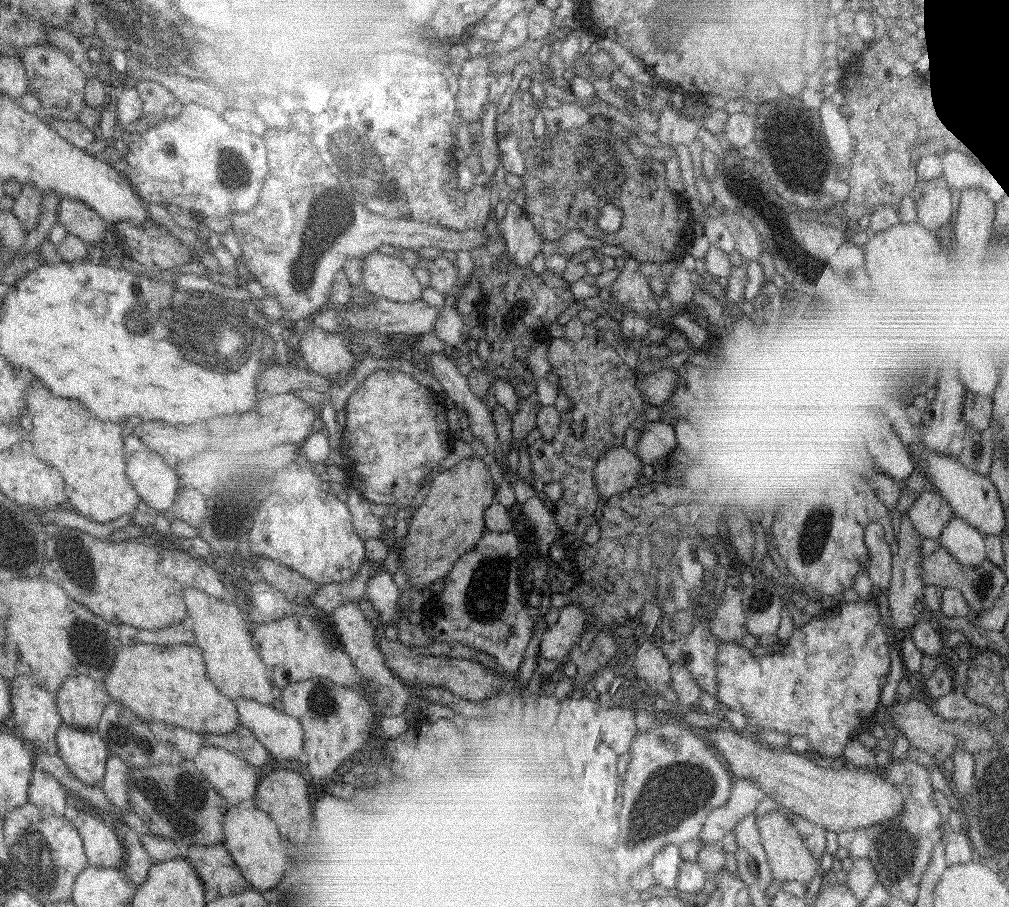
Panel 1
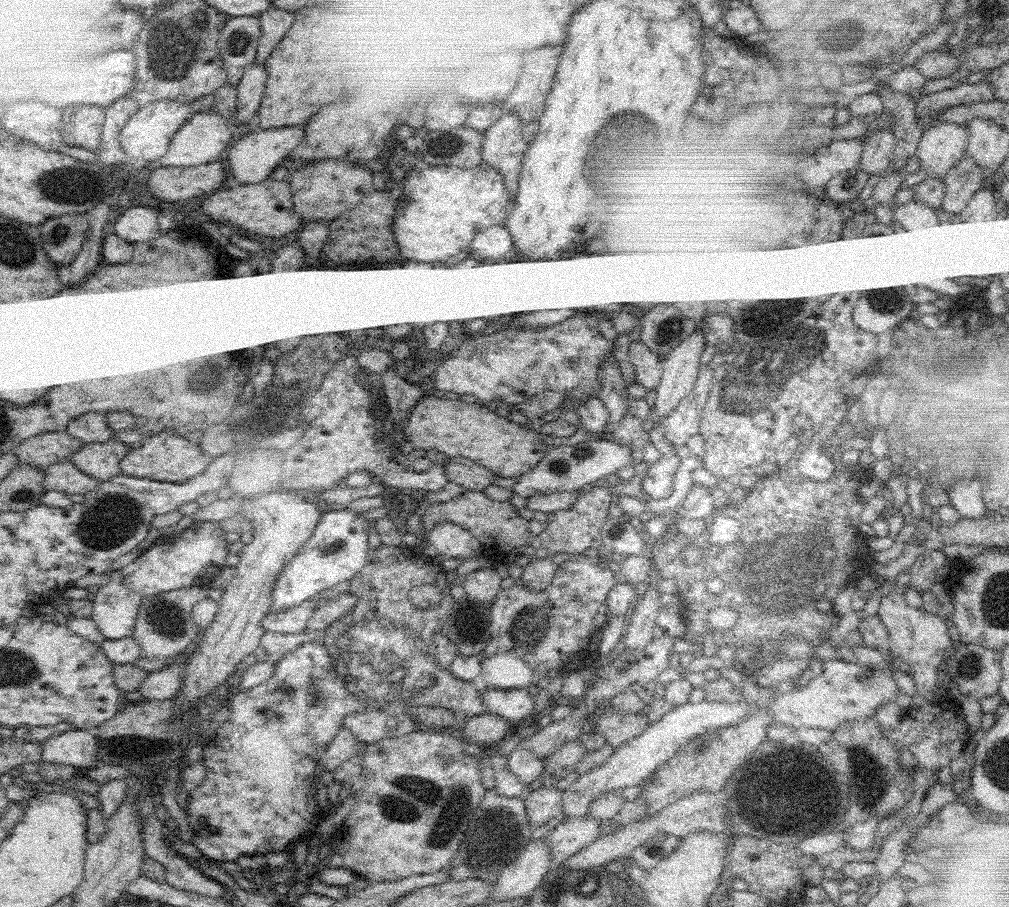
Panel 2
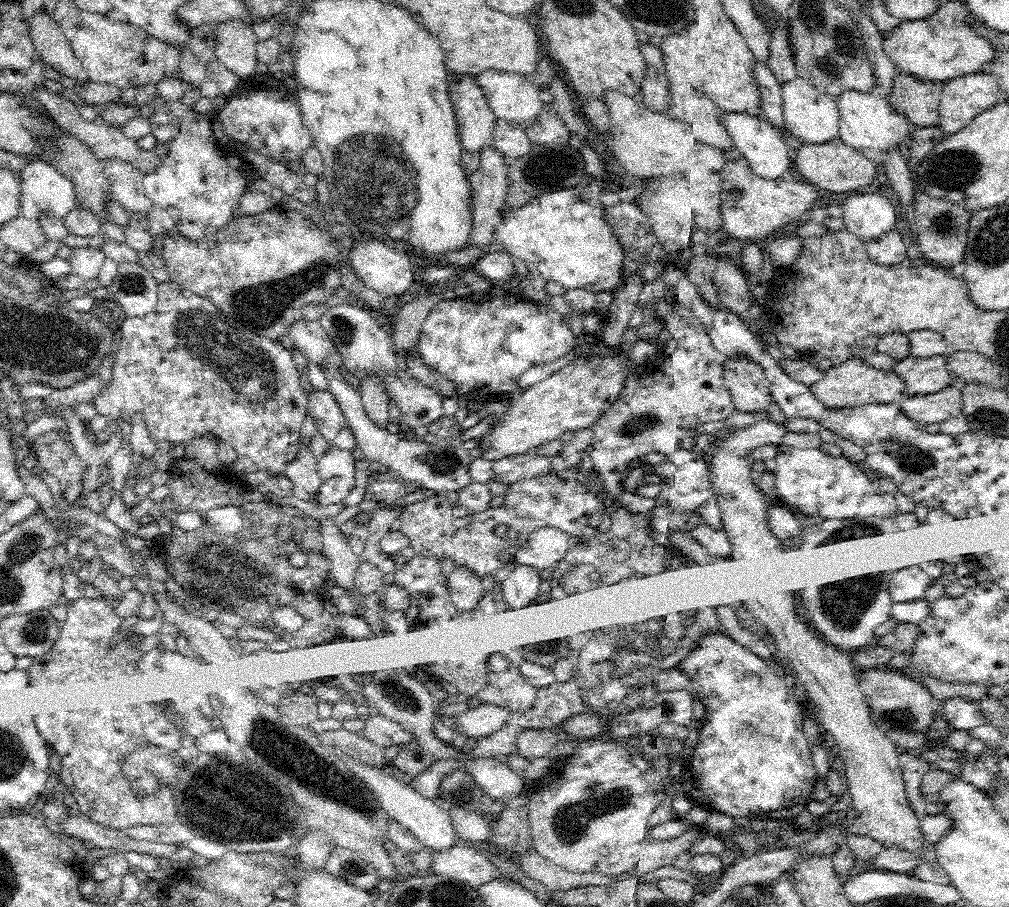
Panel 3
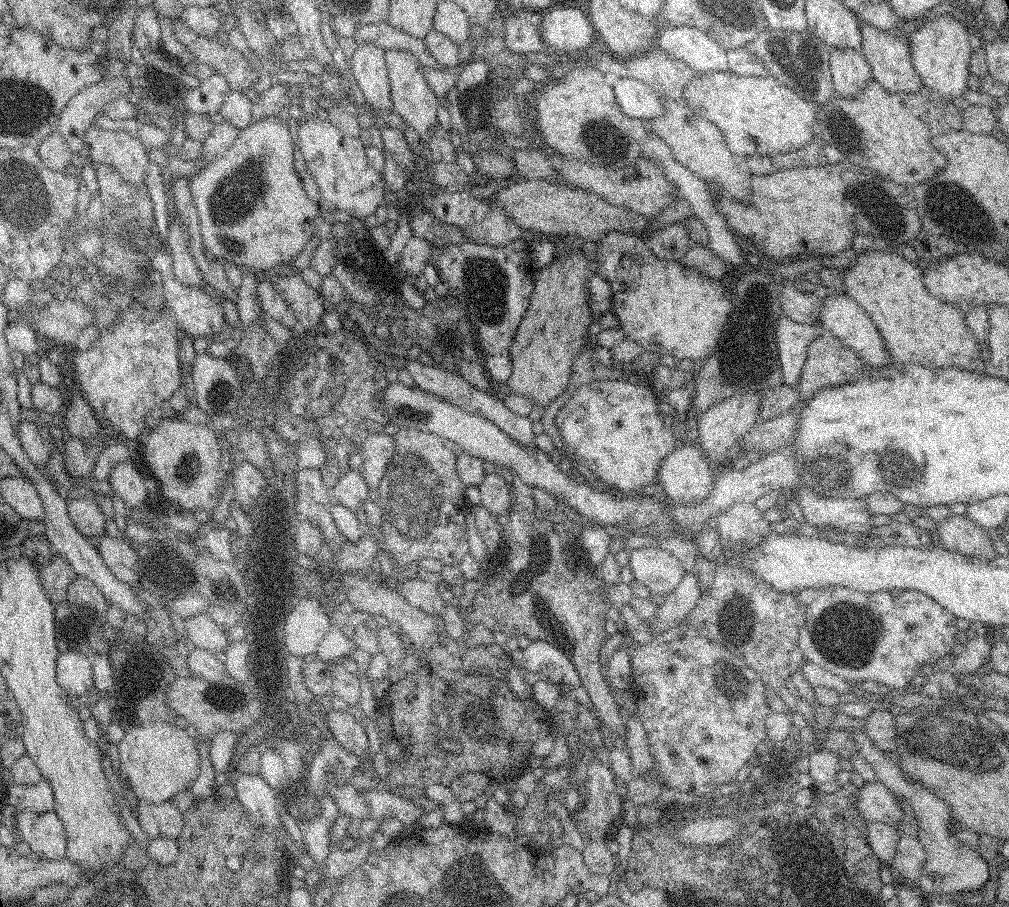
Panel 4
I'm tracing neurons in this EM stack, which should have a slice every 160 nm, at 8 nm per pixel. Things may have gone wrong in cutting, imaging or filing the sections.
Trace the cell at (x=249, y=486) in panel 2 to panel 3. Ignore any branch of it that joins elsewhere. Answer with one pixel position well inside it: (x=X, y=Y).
(x=751, y=389)

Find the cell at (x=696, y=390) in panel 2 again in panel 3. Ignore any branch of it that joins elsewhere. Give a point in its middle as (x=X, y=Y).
(x=322, y=408)

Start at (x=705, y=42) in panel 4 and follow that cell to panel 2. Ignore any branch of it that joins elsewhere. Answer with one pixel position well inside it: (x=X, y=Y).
(x=199, y=142)

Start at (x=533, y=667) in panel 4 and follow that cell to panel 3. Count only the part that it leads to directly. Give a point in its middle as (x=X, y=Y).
(x=337, y=466)

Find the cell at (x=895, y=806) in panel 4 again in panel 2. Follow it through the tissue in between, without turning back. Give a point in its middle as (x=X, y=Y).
(x=979, y=211)

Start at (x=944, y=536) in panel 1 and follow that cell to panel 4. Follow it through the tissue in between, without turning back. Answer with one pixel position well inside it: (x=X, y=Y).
(x=20, y=494)

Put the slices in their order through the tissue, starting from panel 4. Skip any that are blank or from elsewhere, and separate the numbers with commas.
4, 1, 3, 2

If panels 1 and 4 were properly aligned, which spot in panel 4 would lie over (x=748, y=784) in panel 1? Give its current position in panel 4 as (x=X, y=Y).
(x=178, y=217)

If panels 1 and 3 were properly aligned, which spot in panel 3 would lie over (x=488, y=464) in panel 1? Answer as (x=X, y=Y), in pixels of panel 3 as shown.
(x=525, y=434)

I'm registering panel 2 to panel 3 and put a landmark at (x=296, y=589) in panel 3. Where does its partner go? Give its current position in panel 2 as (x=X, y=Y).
(x=710, y=587)

